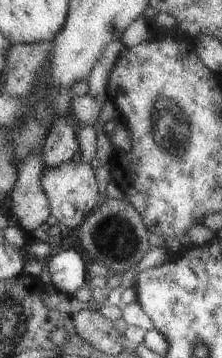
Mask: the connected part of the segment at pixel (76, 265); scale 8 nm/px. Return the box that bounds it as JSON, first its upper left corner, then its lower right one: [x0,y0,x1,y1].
[47,250,85,294]

